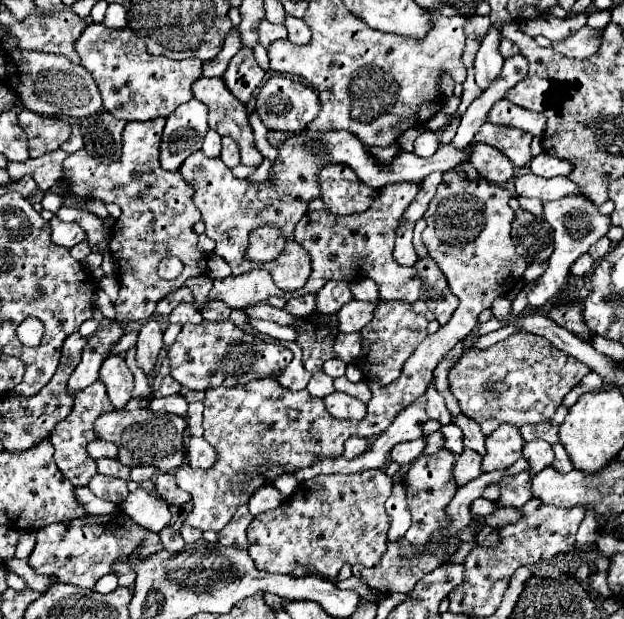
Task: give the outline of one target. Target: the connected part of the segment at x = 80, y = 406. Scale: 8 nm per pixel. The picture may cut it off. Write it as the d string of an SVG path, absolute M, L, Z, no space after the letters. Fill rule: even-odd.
M102 381L92 383L90 387L82 389L76 393L76 401L74 401L74 409L70 413L70 417L66 417L64 421L60 421L52 435L50 435L50 443L54 445L54 459L58 469L76 485L82 487L86 485L94 475L96 475L96 461L90 459L90 455L86 453L86 443L96 439L94 433L94 419L106 411L114 411L114 405L110 403L108 395L106 395L106 387Z

